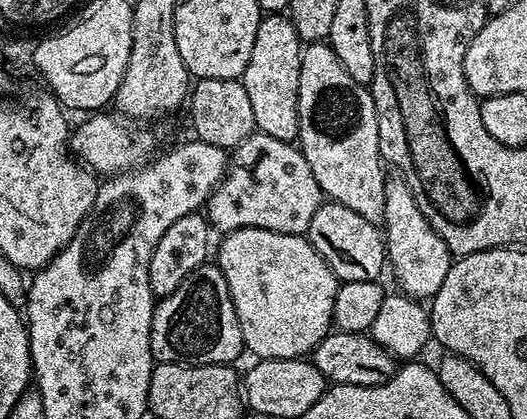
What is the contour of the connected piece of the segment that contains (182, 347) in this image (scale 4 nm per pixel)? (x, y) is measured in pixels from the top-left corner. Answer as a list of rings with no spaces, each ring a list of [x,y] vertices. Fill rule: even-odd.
[[[203,264],[196,267],[176,288],[176,292],[172,292],[155,305],[150,329],[150,347],[154,353],[155,363],[187,362],[193,366],[203,366],[204,364],[228,366],[237,363],[237,358],[244,354],[242,333],[234,301],[228,292],[228,280],[224,280],[224,272],[220,272],[217,264]]]

